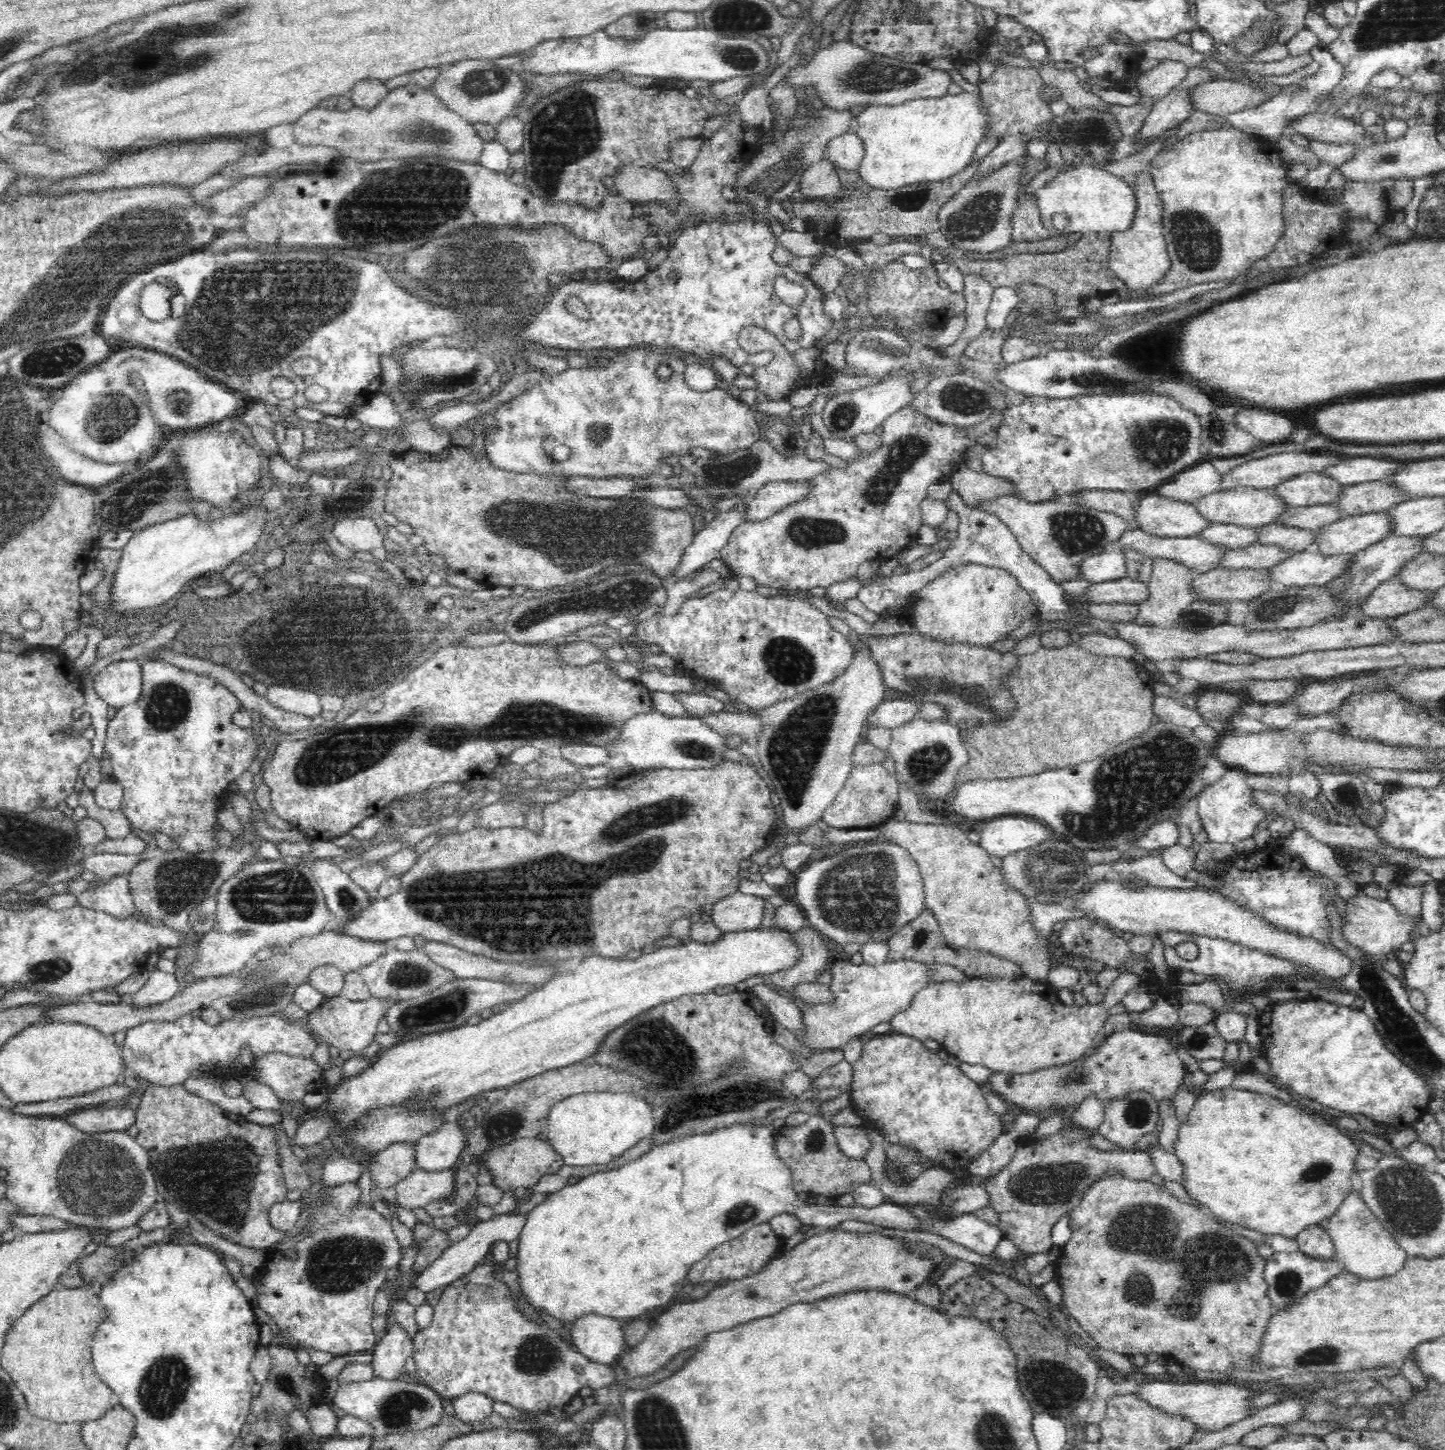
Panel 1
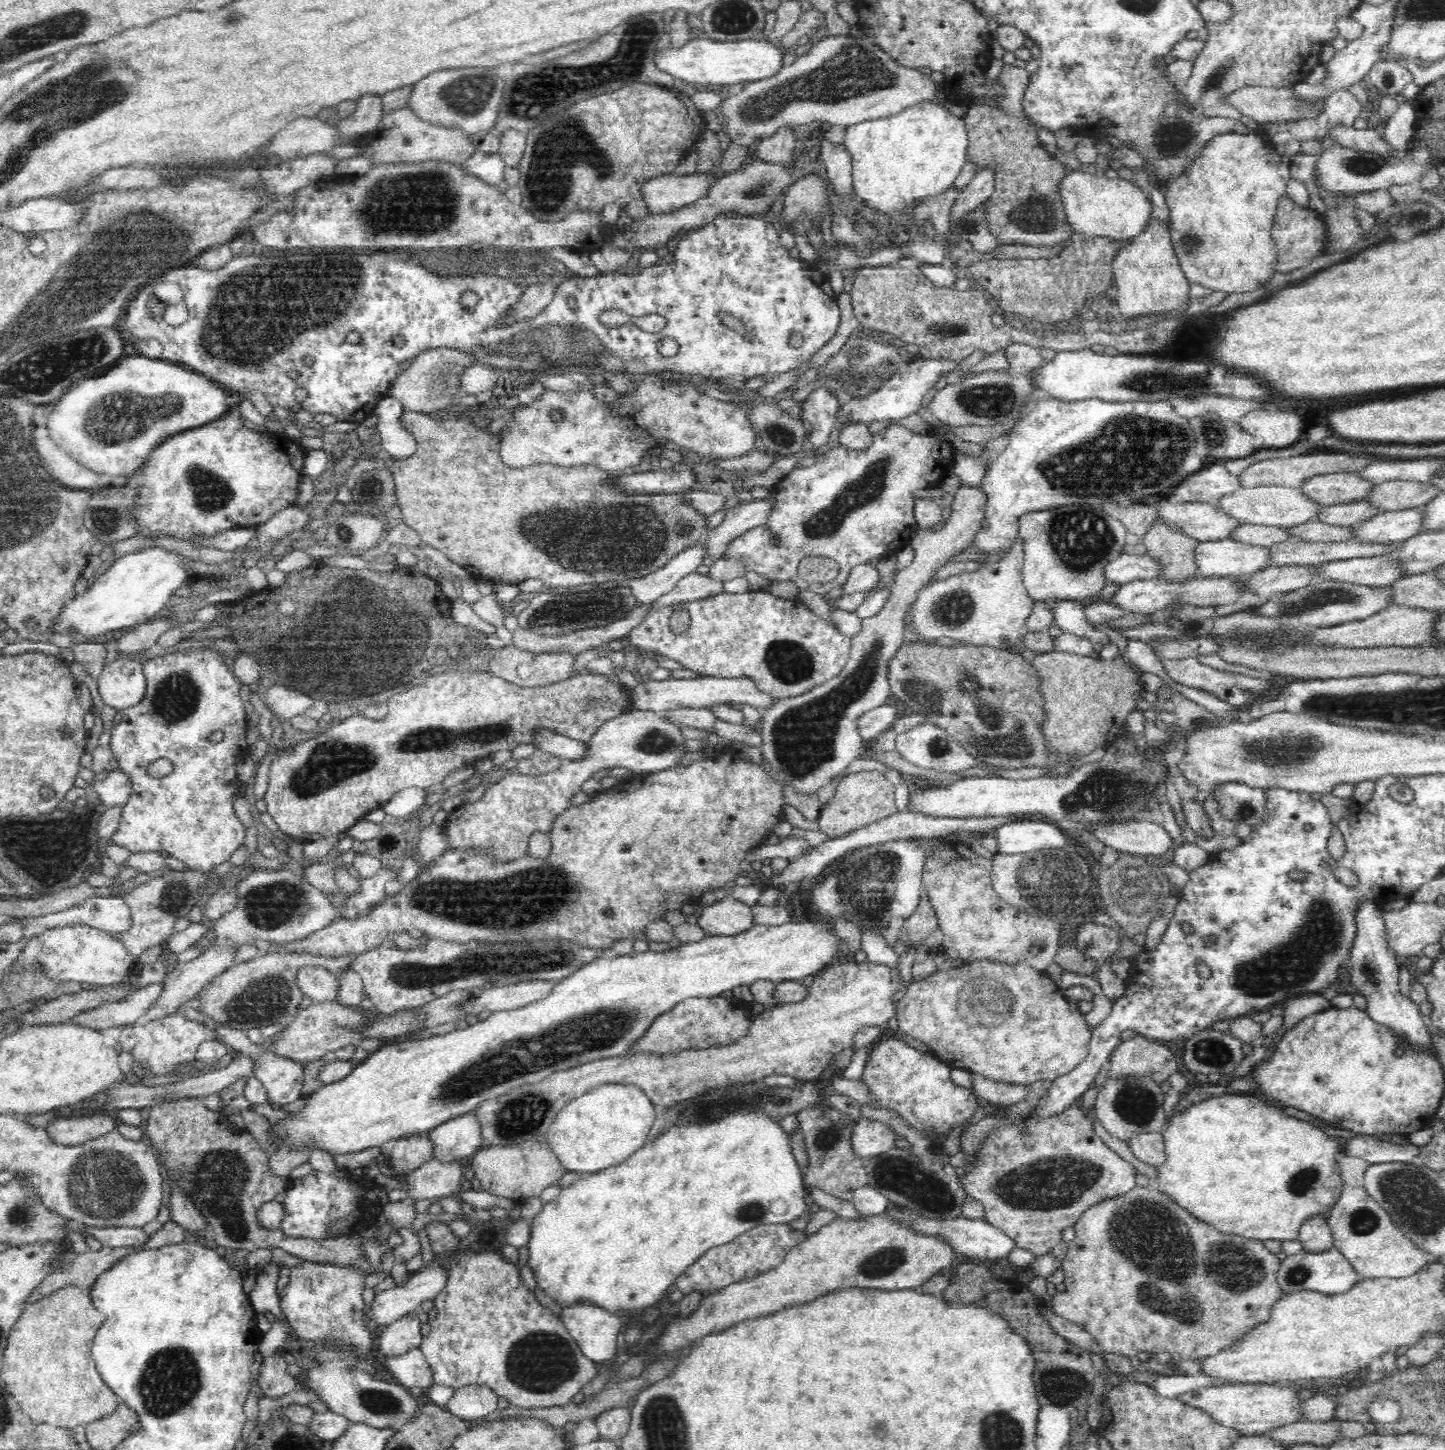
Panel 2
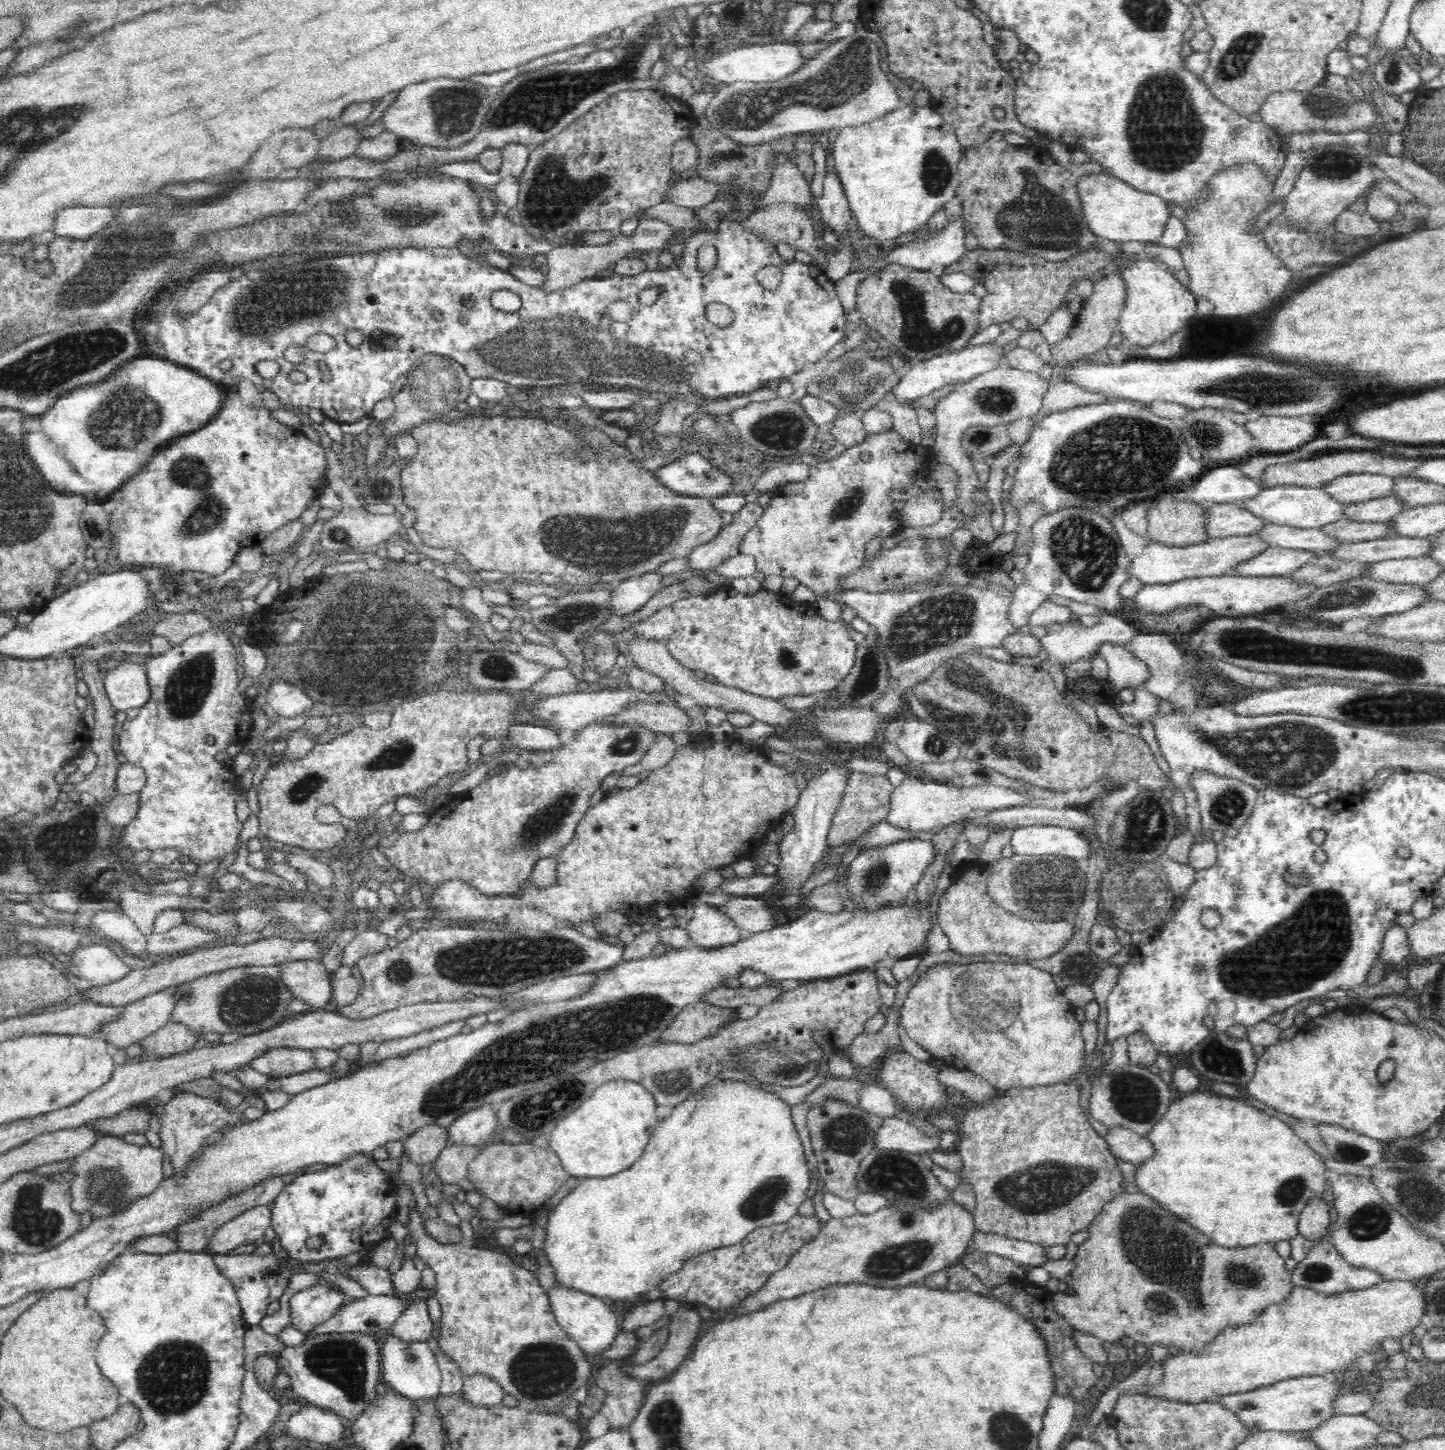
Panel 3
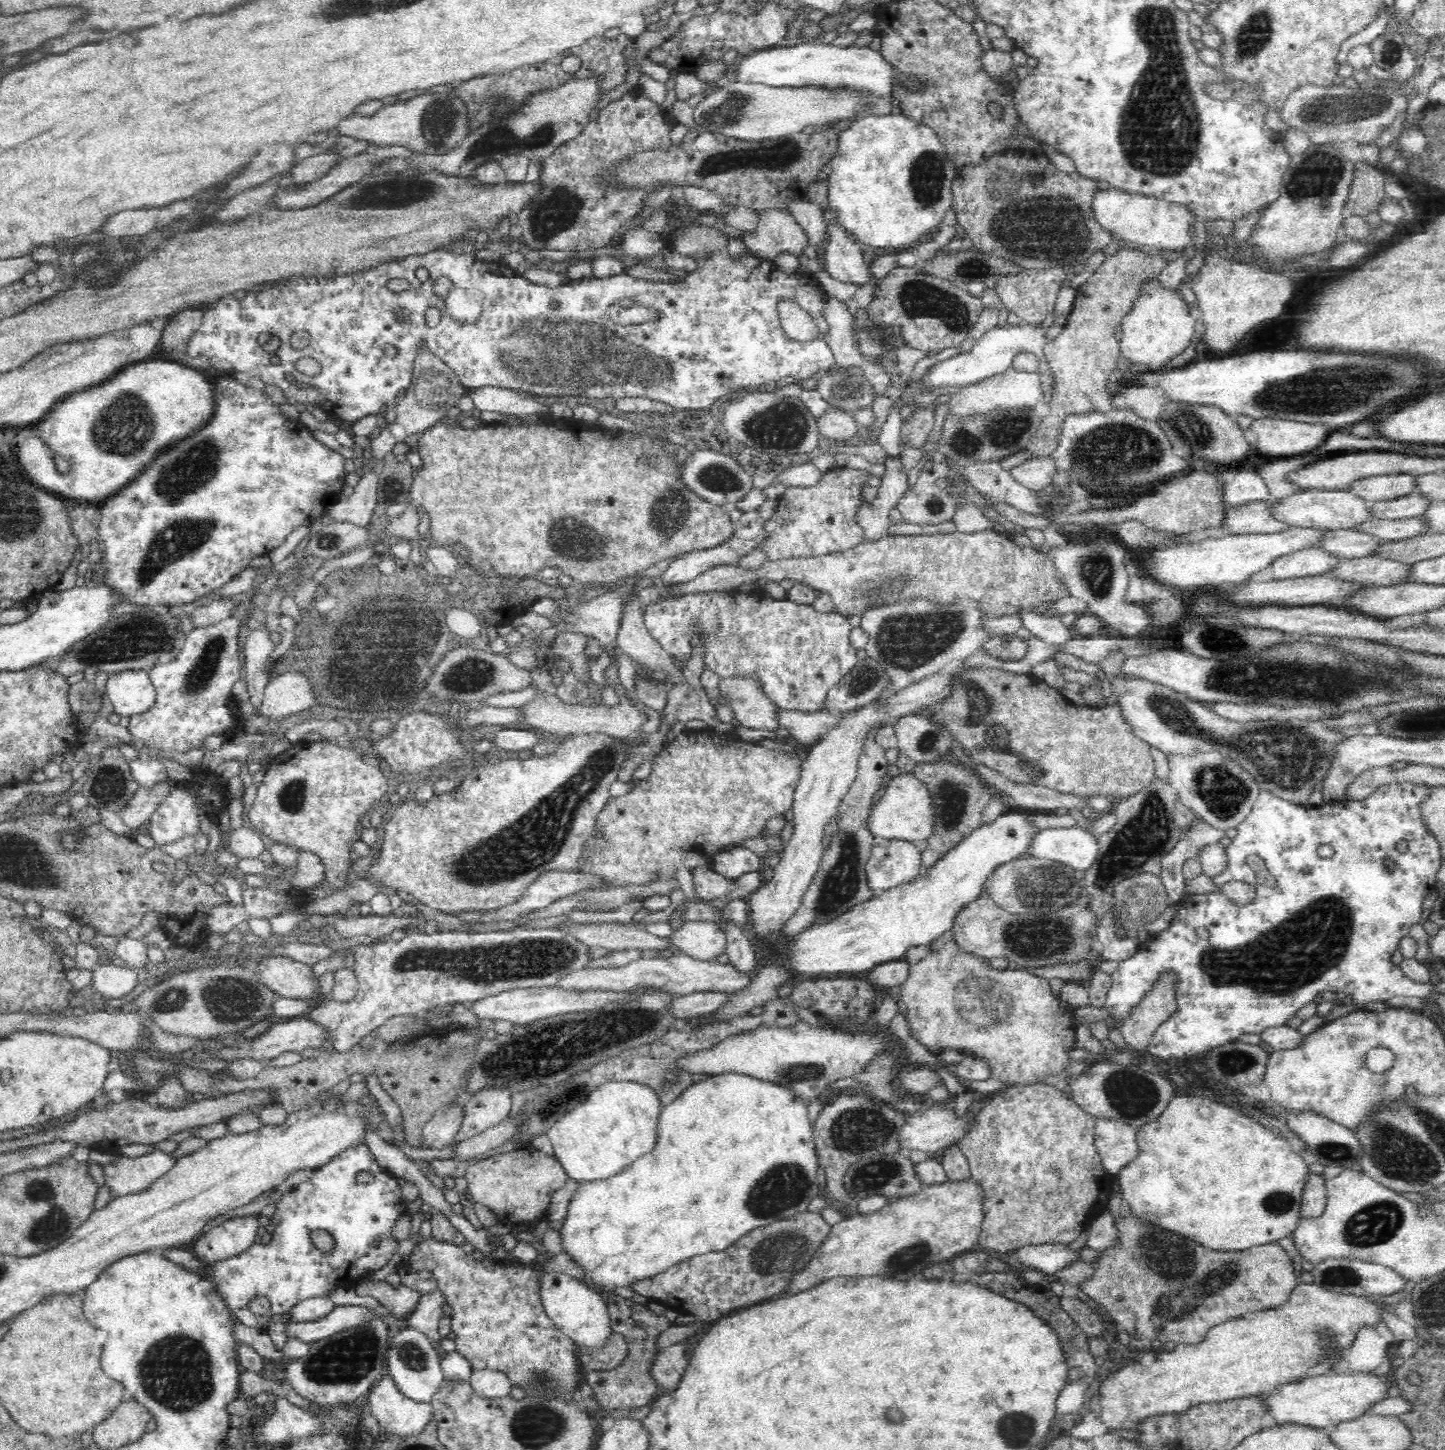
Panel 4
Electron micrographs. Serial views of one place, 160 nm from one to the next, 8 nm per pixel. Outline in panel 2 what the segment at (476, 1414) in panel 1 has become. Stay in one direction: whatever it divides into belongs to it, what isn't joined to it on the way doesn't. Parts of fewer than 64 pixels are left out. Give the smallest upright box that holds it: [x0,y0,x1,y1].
[447,1384,500,1420]

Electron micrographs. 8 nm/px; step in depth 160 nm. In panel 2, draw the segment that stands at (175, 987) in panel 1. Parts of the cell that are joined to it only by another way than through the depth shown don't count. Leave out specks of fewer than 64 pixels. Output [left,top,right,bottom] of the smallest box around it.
[69,980,164,1031]

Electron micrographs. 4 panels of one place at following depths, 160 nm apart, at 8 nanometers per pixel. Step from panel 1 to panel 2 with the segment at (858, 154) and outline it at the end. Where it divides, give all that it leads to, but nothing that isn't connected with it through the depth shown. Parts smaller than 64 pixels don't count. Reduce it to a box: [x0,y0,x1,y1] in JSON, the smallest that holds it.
[820,139,852,196]

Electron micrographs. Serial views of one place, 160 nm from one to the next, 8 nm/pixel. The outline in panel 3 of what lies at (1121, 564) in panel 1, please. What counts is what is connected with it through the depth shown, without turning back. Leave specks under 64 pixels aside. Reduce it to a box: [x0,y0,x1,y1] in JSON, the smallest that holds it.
[1130,533,1270,584]

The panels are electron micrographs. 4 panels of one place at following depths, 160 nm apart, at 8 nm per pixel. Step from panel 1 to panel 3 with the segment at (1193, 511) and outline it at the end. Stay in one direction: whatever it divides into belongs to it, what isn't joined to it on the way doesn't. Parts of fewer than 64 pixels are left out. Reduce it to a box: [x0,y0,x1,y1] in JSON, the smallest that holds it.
[1204,501,1270,539]

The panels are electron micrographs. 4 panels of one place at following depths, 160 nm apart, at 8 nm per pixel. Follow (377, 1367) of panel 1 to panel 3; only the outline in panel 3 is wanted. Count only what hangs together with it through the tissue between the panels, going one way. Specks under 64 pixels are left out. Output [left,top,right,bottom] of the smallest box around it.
[391,1300,434,1342]

